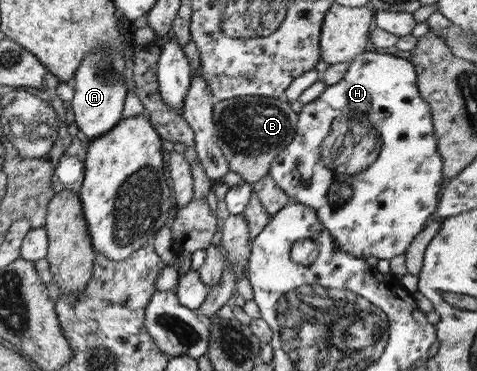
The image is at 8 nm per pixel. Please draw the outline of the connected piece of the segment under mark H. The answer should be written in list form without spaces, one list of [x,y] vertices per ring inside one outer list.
[[[368,48],[351,60],[347,71],[337,83],[328,85],[317,99],[303,104],[296,115],[297,125],[290,144],[270,163],[268,176],[273,178],[275,185],[282,189],[291,201],[314,209],[319,223],[331,234],[341,251],[356,258],[373,255],[377,259],[388,260],[404,254],[411,240],[424,228],[424,224],[433,218],[440,190],[446,182],[442,177],[442,159],[437,153],[437,142],[433,137],[430,107],[421,99],[416,86],[416,73],[410,61],[394,56],[391,51],[383,53]]]

